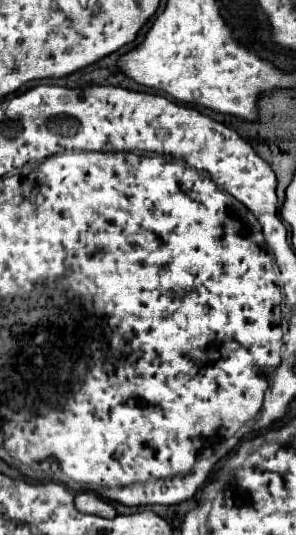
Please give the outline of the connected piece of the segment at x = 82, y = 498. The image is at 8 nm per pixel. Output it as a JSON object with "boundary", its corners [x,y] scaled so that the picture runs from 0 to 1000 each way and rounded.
{"boundary":[[[274,920],[253,927],[253,946],[260,953],[287,957],[287,961],[328,961],[348,968],[389,968],[395,953],[382,950],[382,942],[368,942],[361,935],[348,935],[341,927],[314,923],[314,920]]]}

